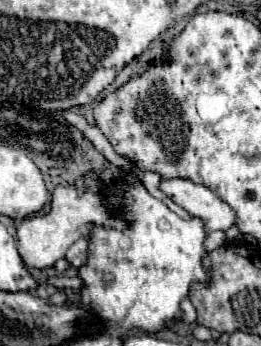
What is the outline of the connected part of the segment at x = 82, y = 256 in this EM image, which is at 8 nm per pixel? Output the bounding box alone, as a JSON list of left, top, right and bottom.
[66,237,90,267]

